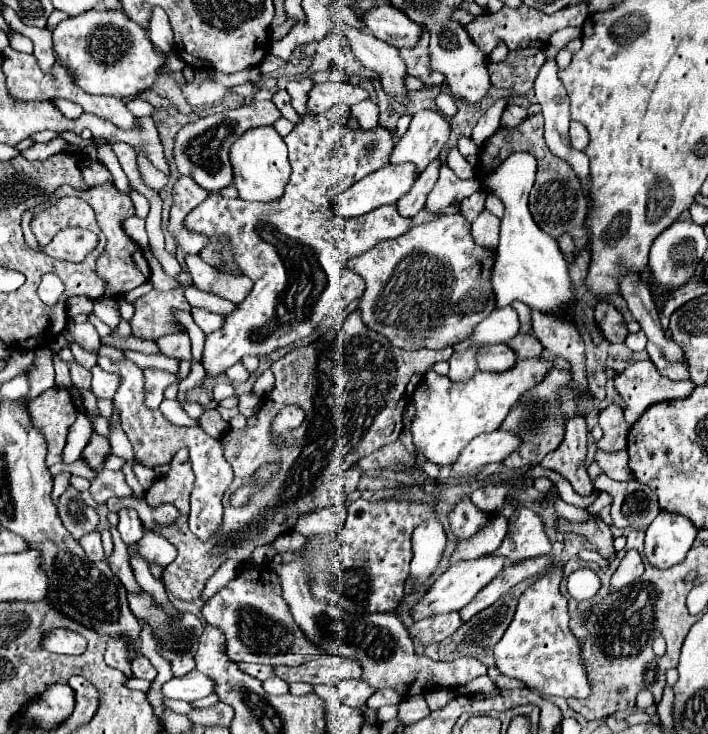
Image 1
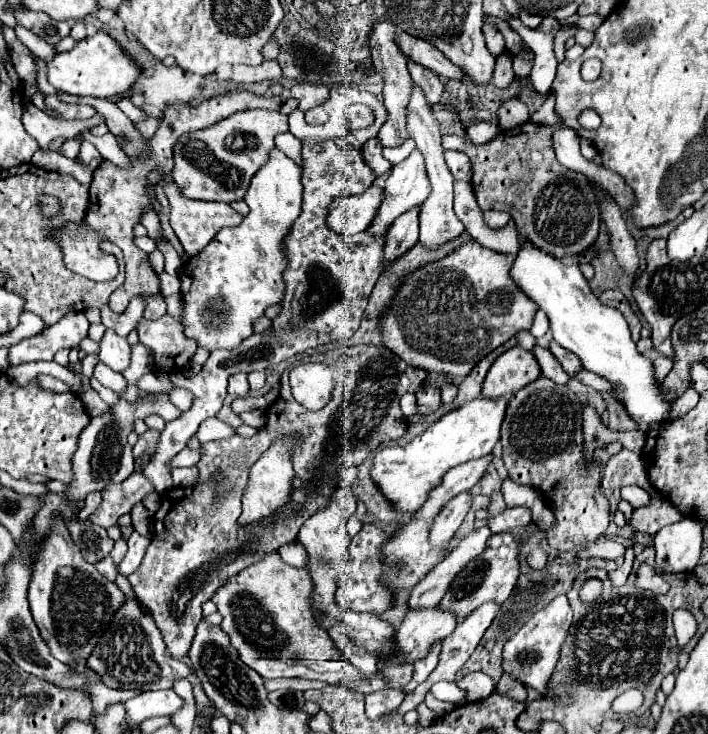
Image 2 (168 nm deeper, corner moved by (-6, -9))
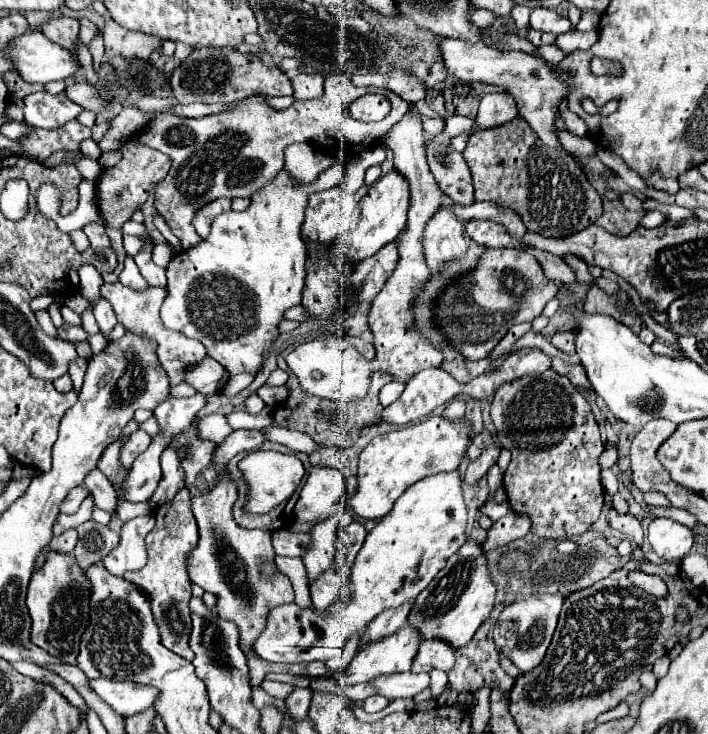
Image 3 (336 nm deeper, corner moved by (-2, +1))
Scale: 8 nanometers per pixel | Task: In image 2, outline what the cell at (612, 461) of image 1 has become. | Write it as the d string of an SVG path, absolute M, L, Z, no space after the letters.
M635 485L621 487L621 497L625 501L629 501L633 507L643 507L649 501L649 493L643 491L643 487L635 487Z

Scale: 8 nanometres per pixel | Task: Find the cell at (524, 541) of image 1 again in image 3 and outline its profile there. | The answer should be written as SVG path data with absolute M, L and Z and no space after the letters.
M467 541L439 571L439 575L417 595L411 605L407 623L419 629L423 639L447 641L453 649L459 649L471 641L479 625L489 617L495 603L495 585L489 579L487 561L481 545Z

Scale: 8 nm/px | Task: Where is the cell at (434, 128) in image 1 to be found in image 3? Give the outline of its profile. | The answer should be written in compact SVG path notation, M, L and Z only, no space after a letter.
M391 171L389 175L381 177L375 185L371 185L367 195L357 203L355 213L351 217L349 231L339 235L331 243L329 255L337 257L337 259L347 257L353 263L375 255L383 245L387 245L387 243L397 239L401 229L405 227L407 209L409 209L409 185L397 171Z

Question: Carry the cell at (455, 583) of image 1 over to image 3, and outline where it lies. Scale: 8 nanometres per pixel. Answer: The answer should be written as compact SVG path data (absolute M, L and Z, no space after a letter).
M403 627L403 629L399 629L397 633L393 633L393 635L385 637L385 639L369 643L367 647L363 647L363 649L357 651L357 655L351 661L351 665L343 671L345 677L339 681L339 685L341 687L345 687L345 685L357 685L357 683L373 681L377 677L385 677L385 675L409 671L411 665L413 665L413 657L417 655L419 643L421 643L421 637L419 637L417 629L411 629L411 627Z

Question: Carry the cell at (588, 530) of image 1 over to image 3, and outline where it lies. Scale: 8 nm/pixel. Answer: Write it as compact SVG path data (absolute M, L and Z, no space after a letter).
M555 371L519 377L497 389L491 405L491 419L495 423L499 441L513 453L513 459L503 475L503 485L511 509L529 517L531 533L537 537L565 539L585 533L601 515L605 491L601 487L601 469L597 463L599 455L603 453L603 441L583 393L579 393L579 389L571 385L567 377Z

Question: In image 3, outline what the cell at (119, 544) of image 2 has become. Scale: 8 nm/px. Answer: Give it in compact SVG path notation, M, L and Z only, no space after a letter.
M97 467L91 469L91 471L85 475L83 485L91 491L93 501L95 501L95 505L97 505L99 509L109 511L110 514L116 512L117 503L115 503L115 501L117 501L117 499L115 499L115 489L113 489L111 481L109 481Z

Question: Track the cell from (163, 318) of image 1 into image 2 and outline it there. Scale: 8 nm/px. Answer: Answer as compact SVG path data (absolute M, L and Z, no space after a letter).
M149 299L143 317L145 319L159 319L165 315L165 301L163 299Z

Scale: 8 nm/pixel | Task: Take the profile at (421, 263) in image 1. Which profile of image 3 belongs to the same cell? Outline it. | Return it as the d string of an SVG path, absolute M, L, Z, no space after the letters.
M485 249L477 269L459 277L439 297L435 321L455 349L469 361L479 361L495 349L513 325L539 317L557 291L559 285L545 277L539 261L533 259L531 253L517 249Z

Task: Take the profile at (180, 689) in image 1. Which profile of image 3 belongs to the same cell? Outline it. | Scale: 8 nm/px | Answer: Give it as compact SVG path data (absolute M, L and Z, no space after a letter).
M109 677L89 679L87 685L91 691L95 691L109 707L113 707L123 717L129 717L129 715L149 709L159 693L157 689L153 689L149 685L113 681Z

